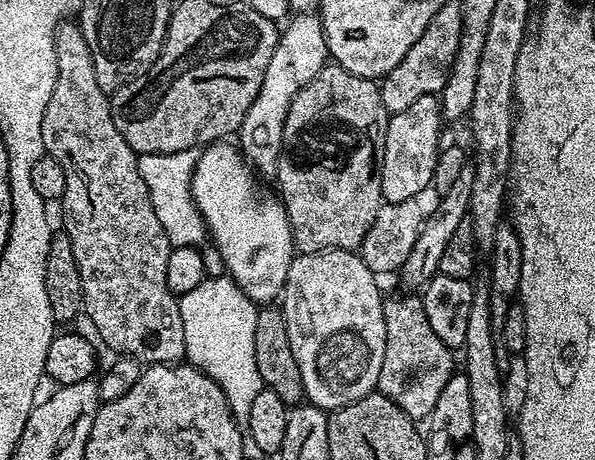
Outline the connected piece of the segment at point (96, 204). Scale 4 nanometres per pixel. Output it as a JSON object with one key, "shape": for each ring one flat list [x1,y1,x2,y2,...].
{"shape":[[71,19,64,21,55,33,55,46,57,83,53,95,49,95,45,119,41,119,41,139,46,156,57,158,61,167,65,167,62,228,73,243,73,259,81,271,85,317,91,320,100,339,115,355,131,357,140,363,174,365,182,362,187,352,179,297,171,293,169,283,165,283,165,267,173,246,153,211,149,187,145,187,145,179,141,179,138,156,113,123,111,99,97,83,93,55,89,43,85,43,82,27]]}

